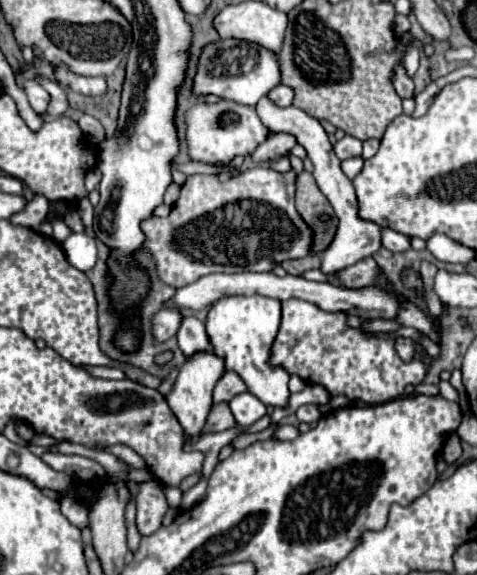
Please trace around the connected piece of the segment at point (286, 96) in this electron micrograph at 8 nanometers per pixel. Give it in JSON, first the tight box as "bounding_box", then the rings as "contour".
{"bounding_box":[268,84,294,108],"contour":[[[278,84],[276,88],[272,88],[272,90],[268,92],[268,98],[270,98],[276,106],[280,106],[280,108],[290,106],[290,104],[292,104],[292,96],[294,96],[294,90],[290,90],[288,86],[282,86],[282,84]]]}

